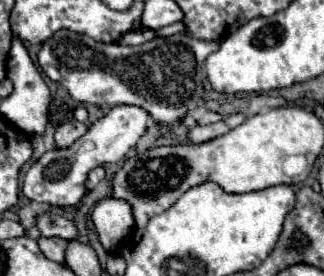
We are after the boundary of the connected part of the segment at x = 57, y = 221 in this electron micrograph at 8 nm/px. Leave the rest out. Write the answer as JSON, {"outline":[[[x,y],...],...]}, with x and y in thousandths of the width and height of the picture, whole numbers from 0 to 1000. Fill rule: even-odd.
{"outline":[[[164,768],[120,775],[114,783],[114,826],[120,826],[127,855],[188,855],[201,870],[244,862],[244,833],[238,833],[231,804],[213,797],[207,783],[164,775]]]}

